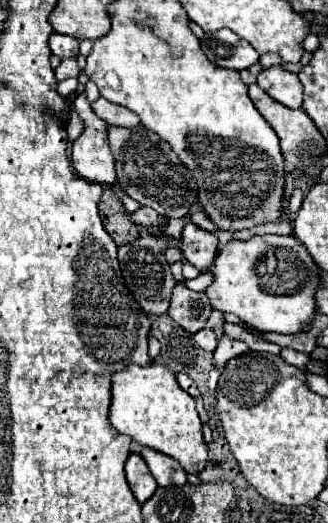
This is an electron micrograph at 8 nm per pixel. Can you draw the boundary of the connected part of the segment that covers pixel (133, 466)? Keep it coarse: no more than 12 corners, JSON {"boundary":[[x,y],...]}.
{"boundary":[[132,452],[126,480],[140,504],[158,488],[144,458]]}

